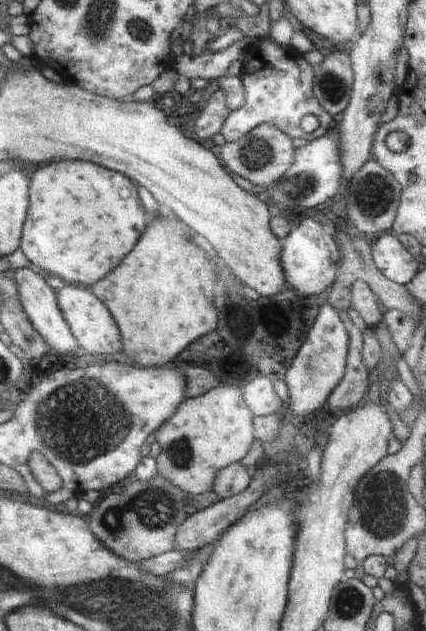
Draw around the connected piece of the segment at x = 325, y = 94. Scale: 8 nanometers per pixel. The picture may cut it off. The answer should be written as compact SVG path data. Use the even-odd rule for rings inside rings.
M330 50L319 66L313 66L313 94L333 119L348 107L352 86L351 57L346 51Z

